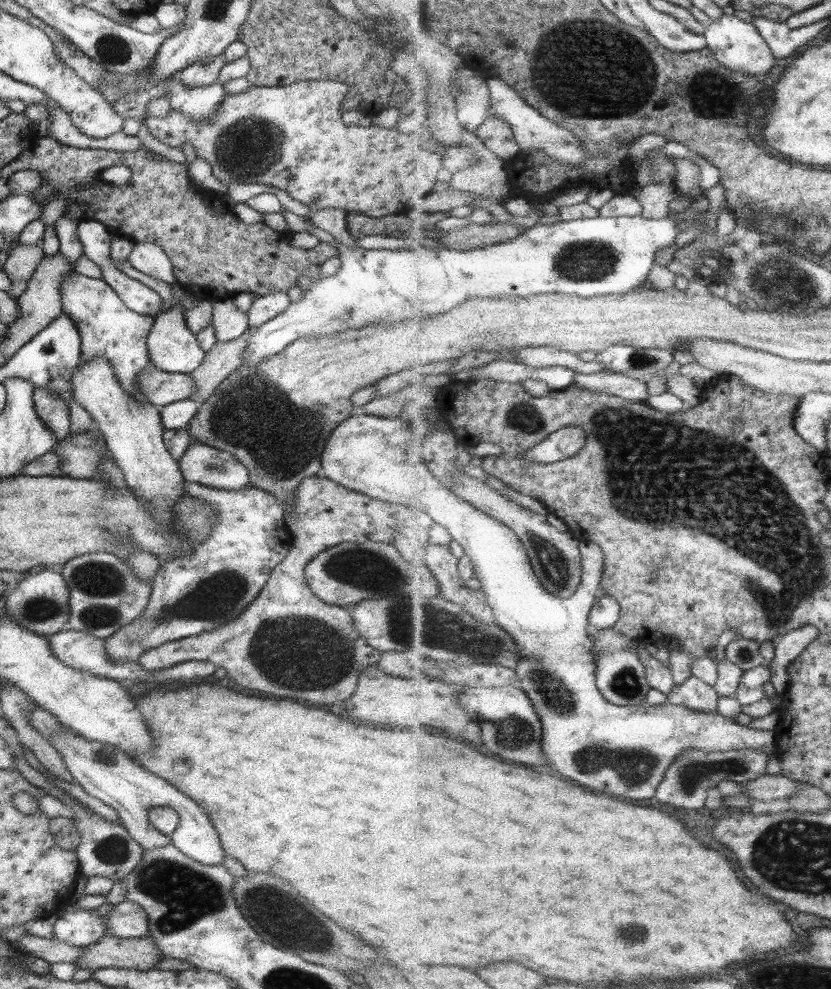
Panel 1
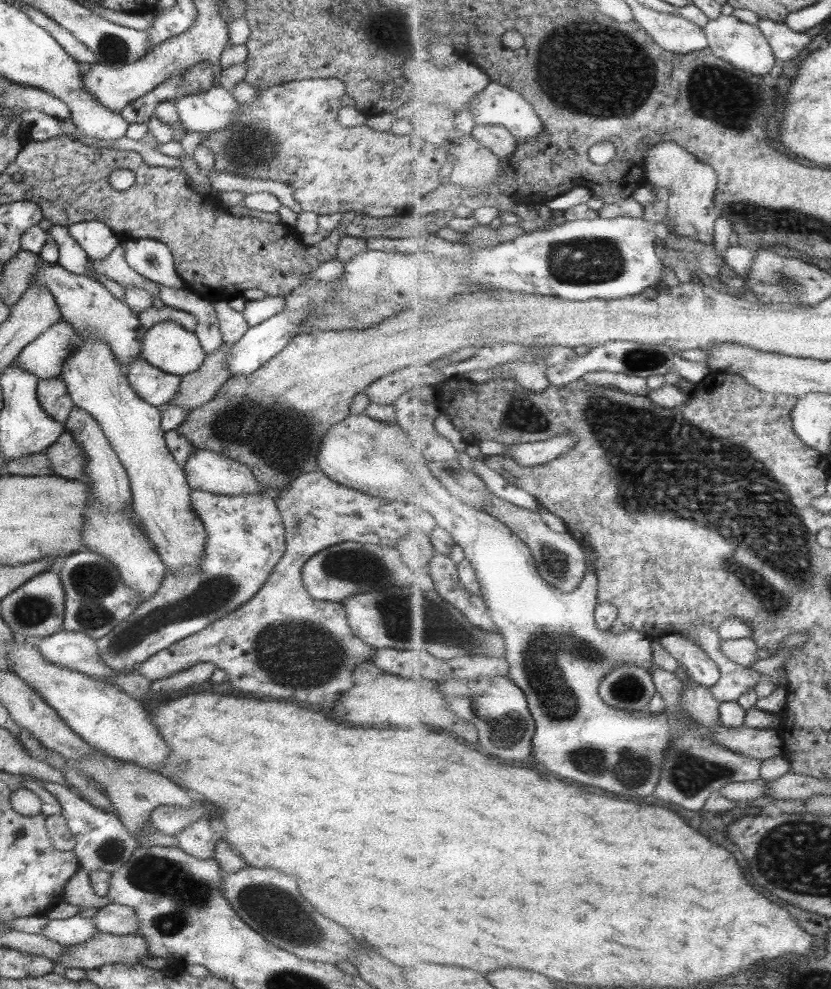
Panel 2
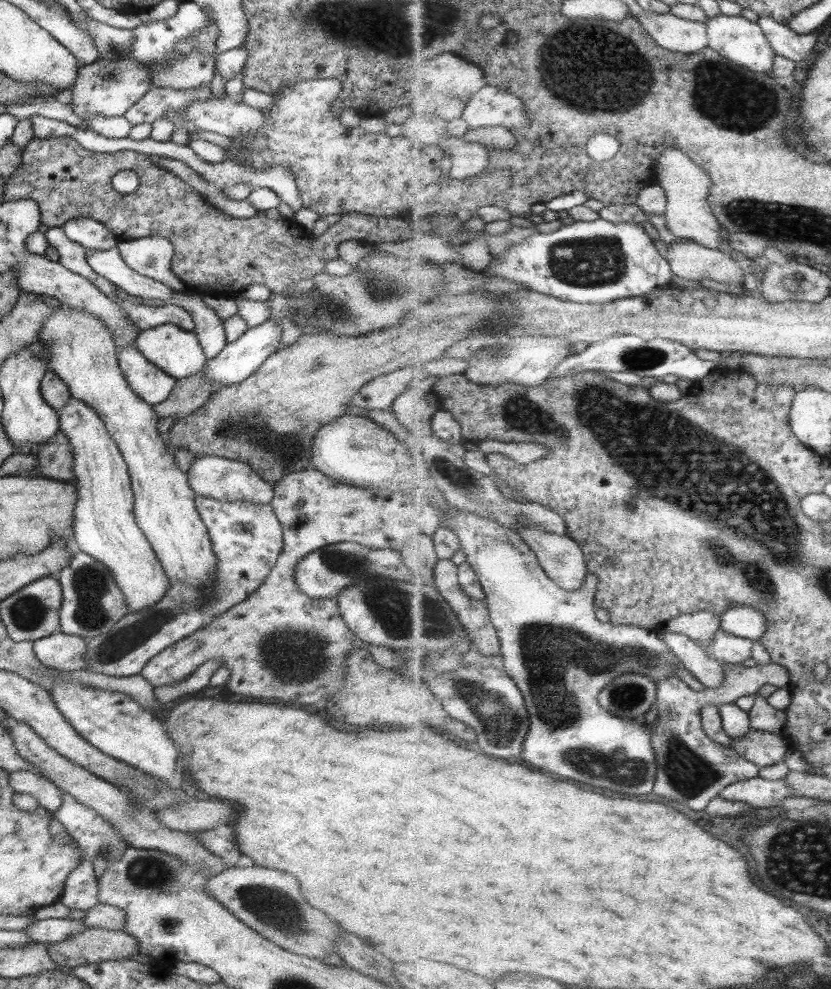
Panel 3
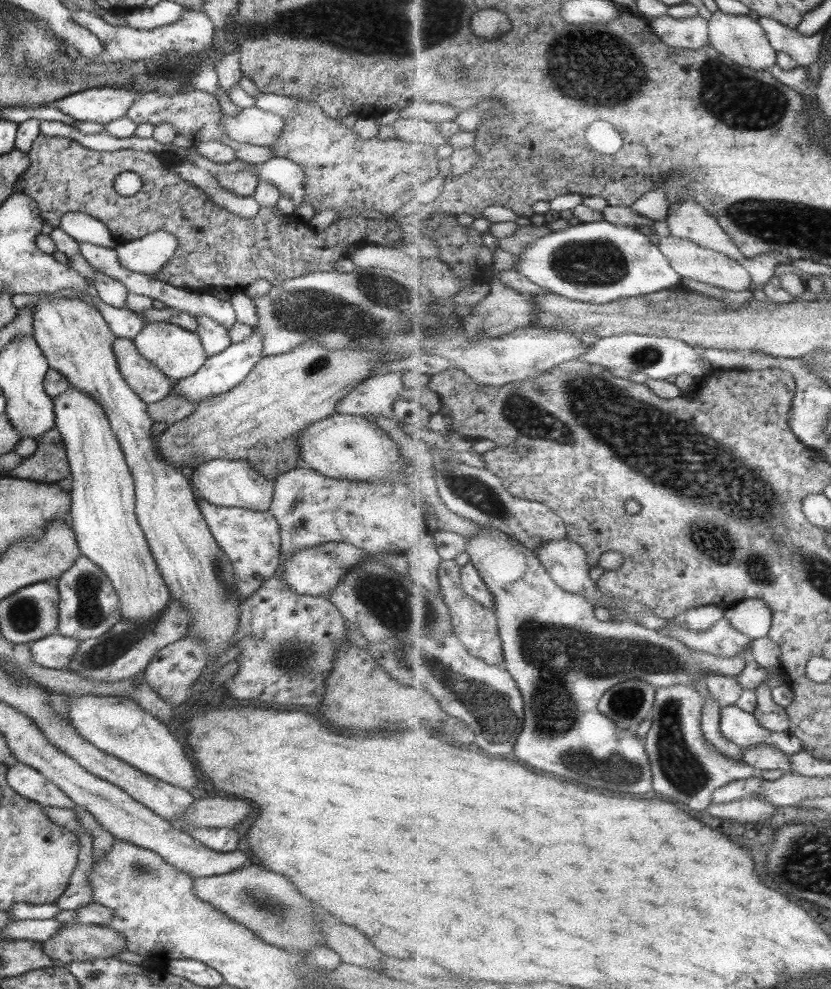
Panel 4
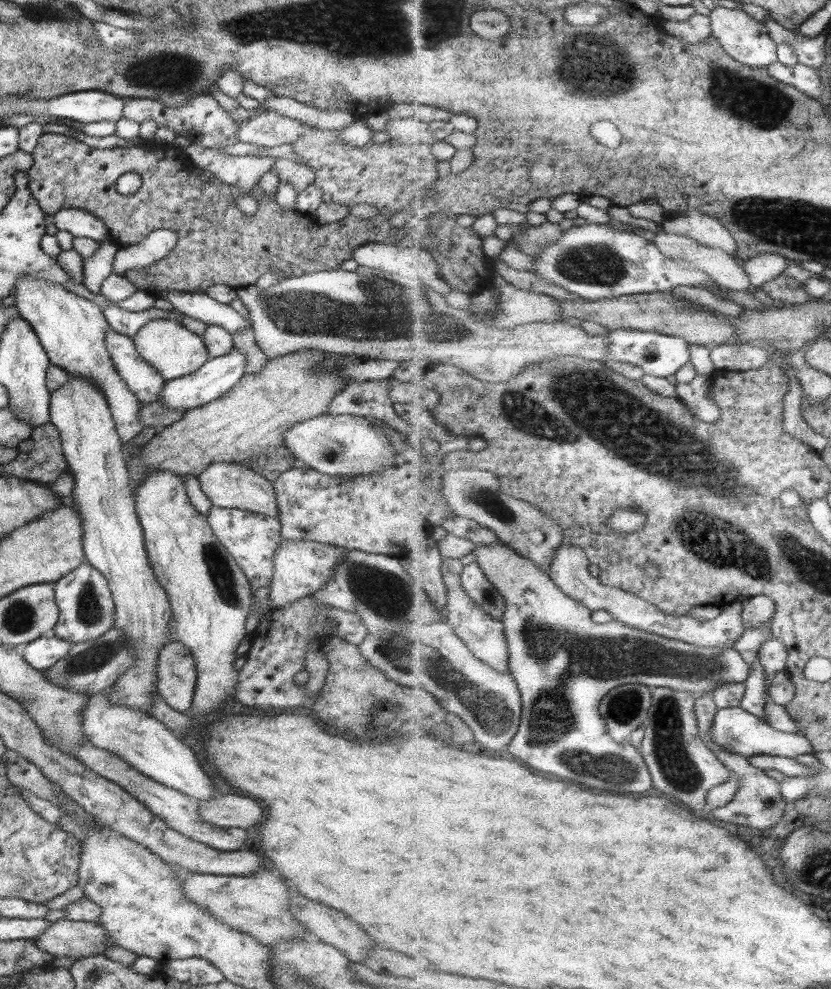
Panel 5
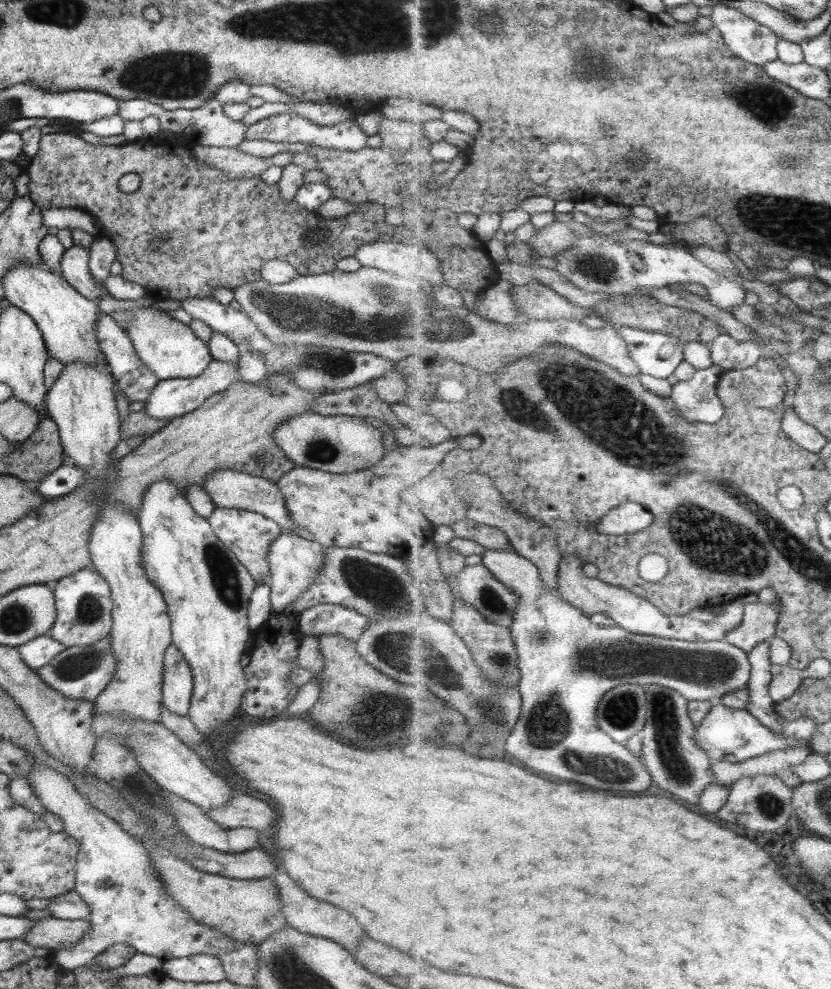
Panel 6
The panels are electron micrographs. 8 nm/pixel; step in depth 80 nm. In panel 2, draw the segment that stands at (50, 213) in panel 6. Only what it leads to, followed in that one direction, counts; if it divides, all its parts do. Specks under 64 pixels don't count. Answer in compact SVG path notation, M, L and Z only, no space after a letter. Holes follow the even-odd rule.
M95 220L67 226L69 236L85 251L88 260L103 260L118 245L118 238L108 226Z

